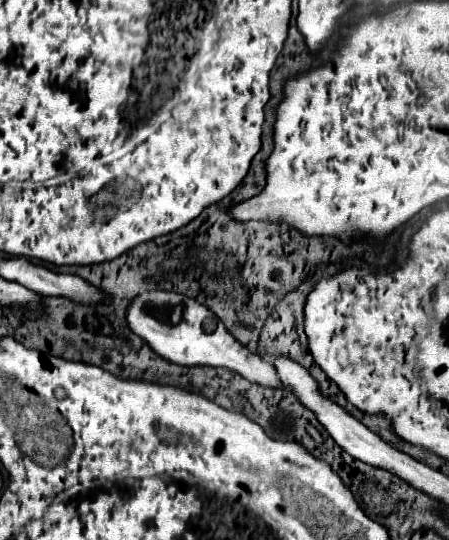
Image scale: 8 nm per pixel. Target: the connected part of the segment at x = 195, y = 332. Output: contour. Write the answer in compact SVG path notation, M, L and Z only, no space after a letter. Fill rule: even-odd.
M161 289L139 293L137 297L131 299L131 303L127 307L127 325L135 335L139 335L143 341L147 341L147 345L159 357L163 357L171 363L187 365L187 367L195 367L195 365L227 367L227 369L243 375L245 379L253 381L253 383L261 383L261 385L267 385L267 387L283 387L277 373L275 373L273 363L261 359L259 355L251 353L245 345L241 345L231 333L227 333L227 327L223 325L223 321L219 321L219 317L211 309L207 309L203 303L199 303L191 297L185 297L185 295L179 295L179 293L173 293L173 291L161 291Z

